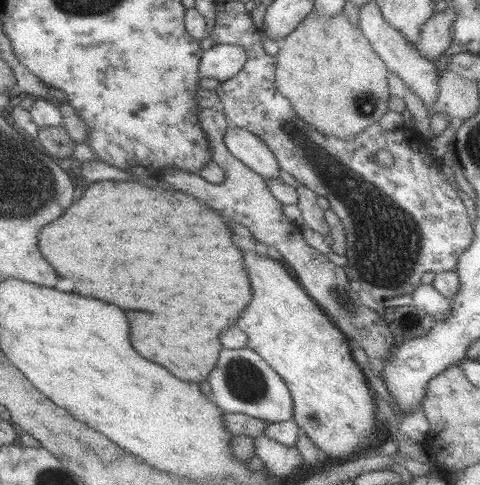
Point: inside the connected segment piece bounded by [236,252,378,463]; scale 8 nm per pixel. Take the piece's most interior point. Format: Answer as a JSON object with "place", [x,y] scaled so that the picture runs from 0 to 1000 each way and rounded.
{"place":[692,831]}

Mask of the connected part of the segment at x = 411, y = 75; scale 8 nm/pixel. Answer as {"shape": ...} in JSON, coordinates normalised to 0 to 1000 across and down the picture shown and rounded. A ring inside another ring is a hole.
{"shape":[[[785,2],[763,6],[748,16],[746,45],[756,72],[771,85],[785,113],[804,130],[810,148],[823,148],[842,167],[842,173],[875,198],[892,223],[908,206],[915,188],[910,161],[917,142],[908,140],[910,128],[881,118],[873,103],[840,76],[835,66],[804,45]]]}

